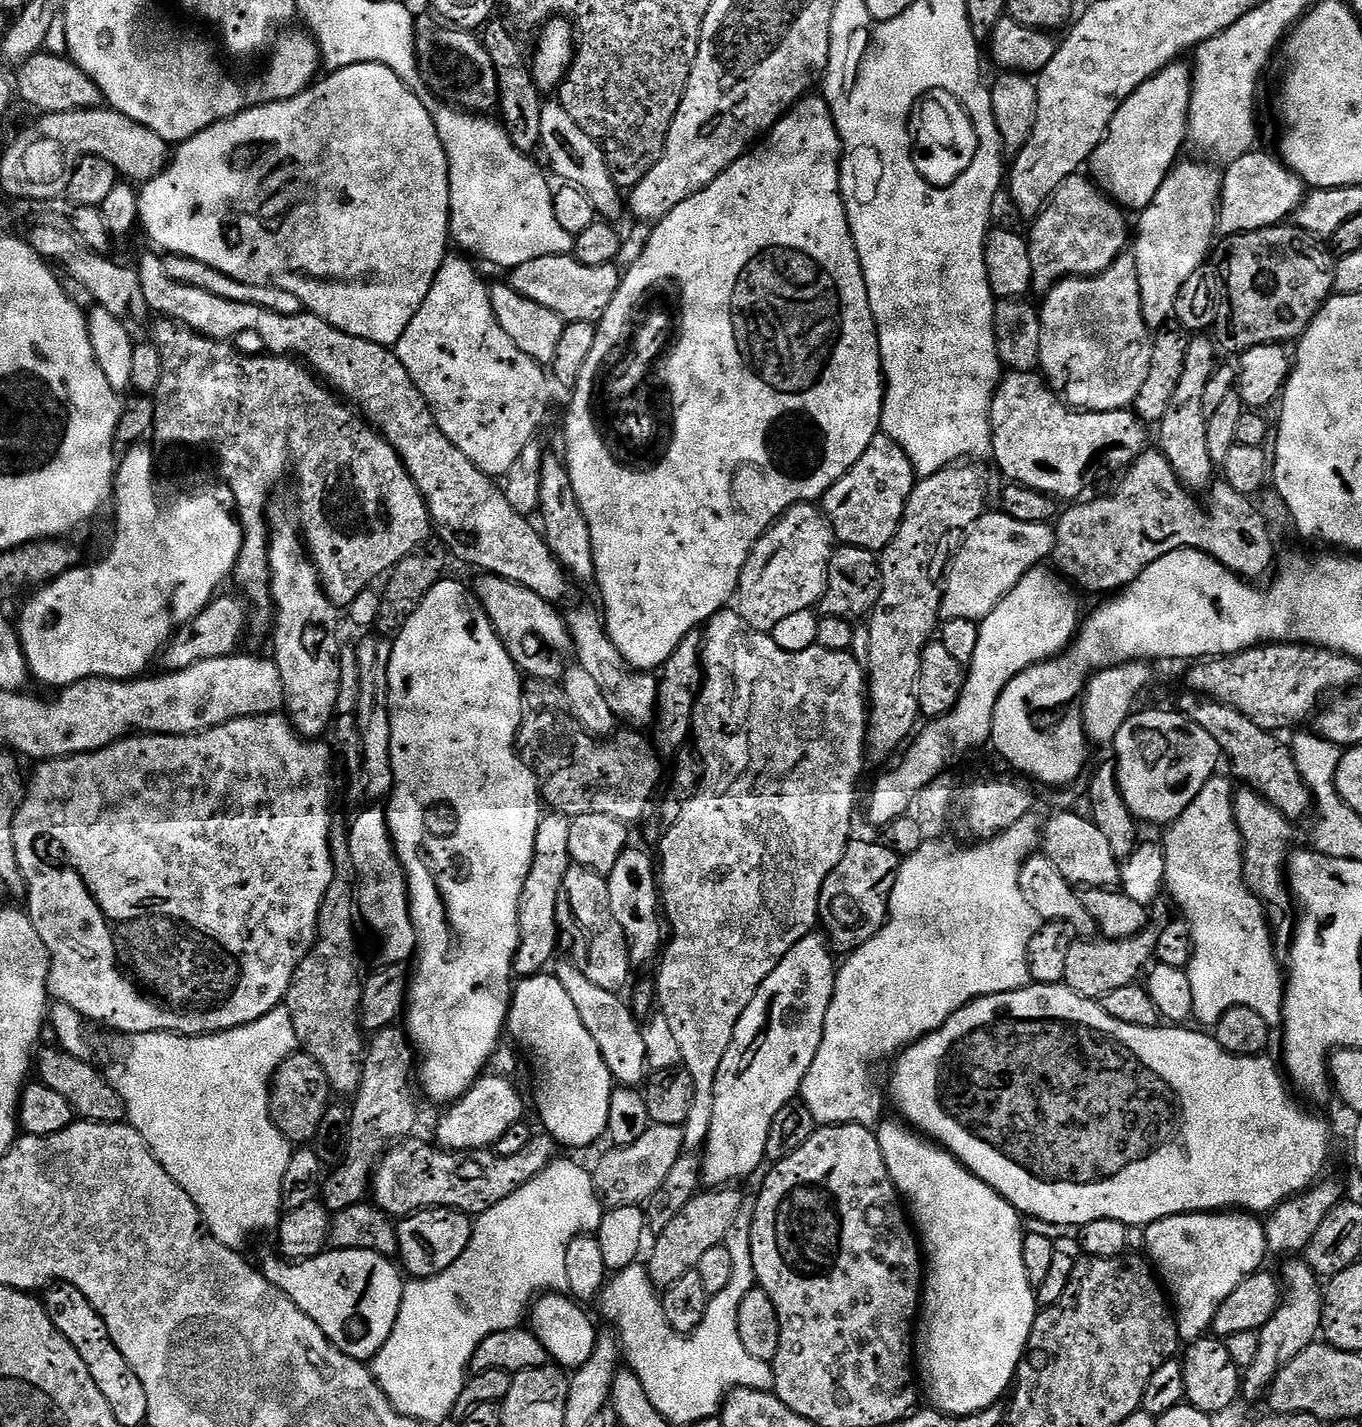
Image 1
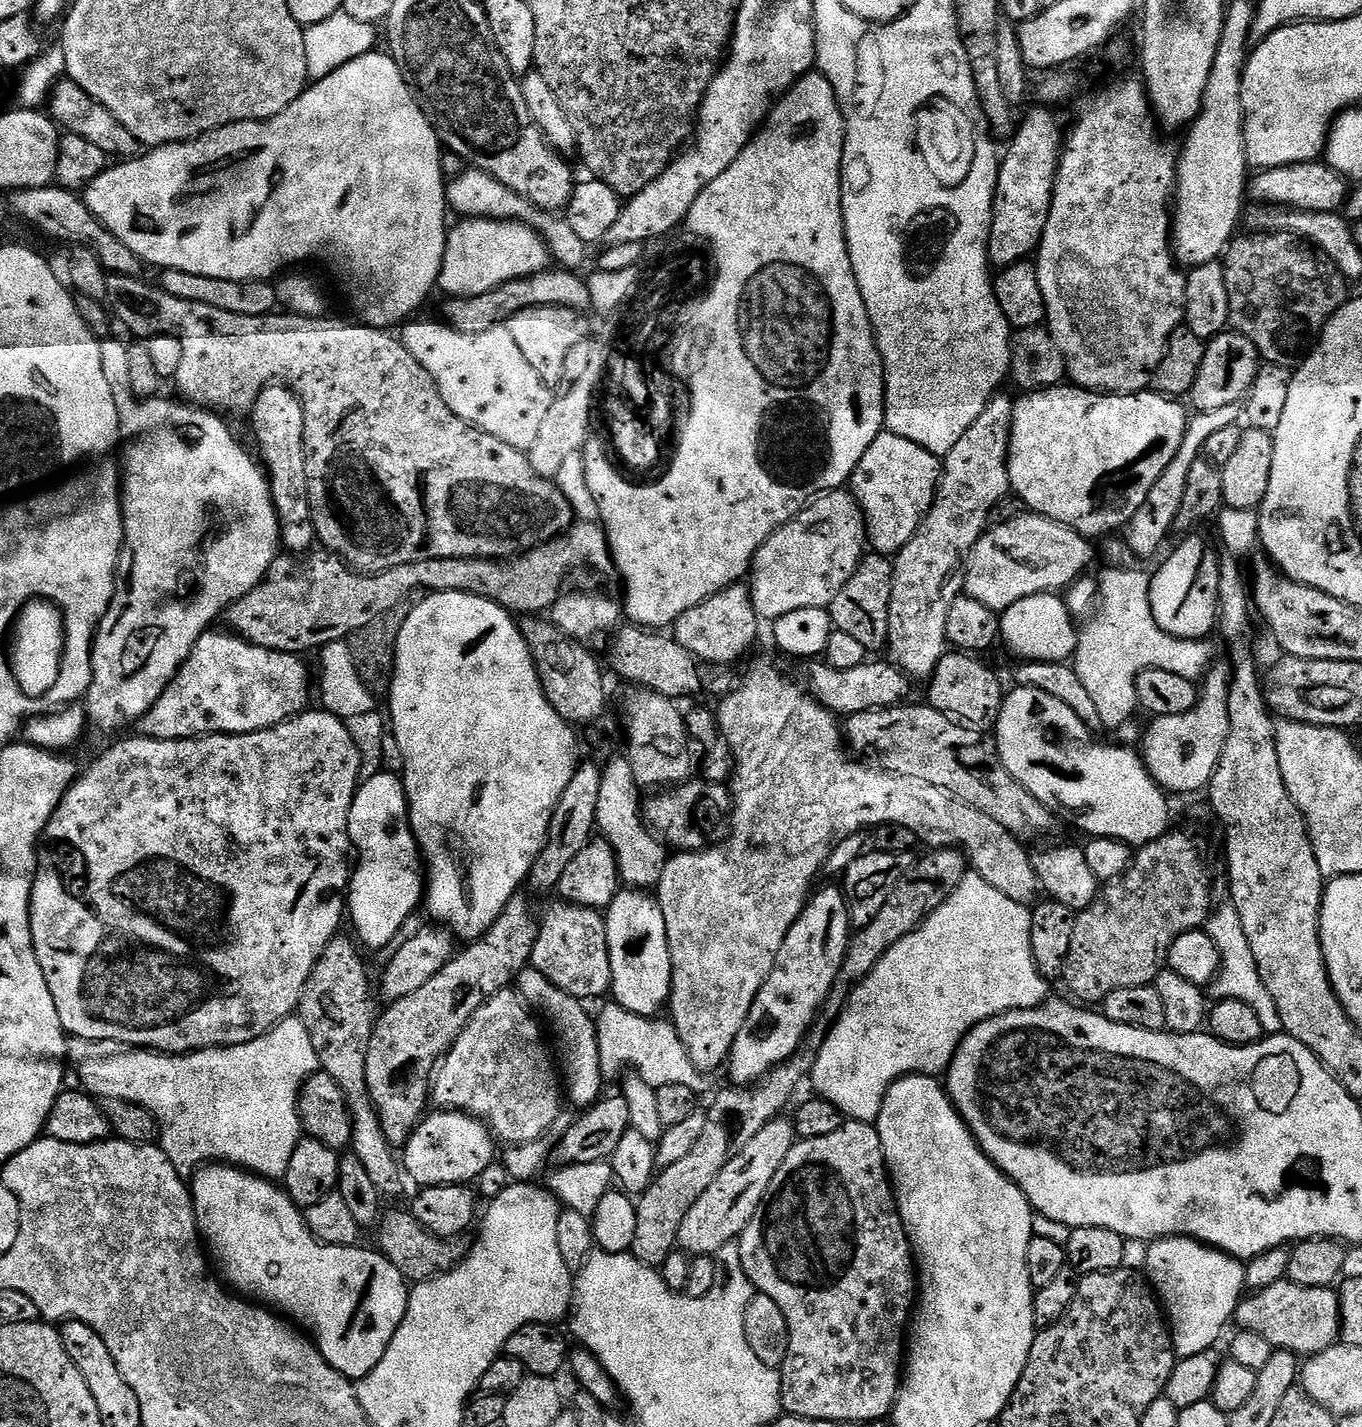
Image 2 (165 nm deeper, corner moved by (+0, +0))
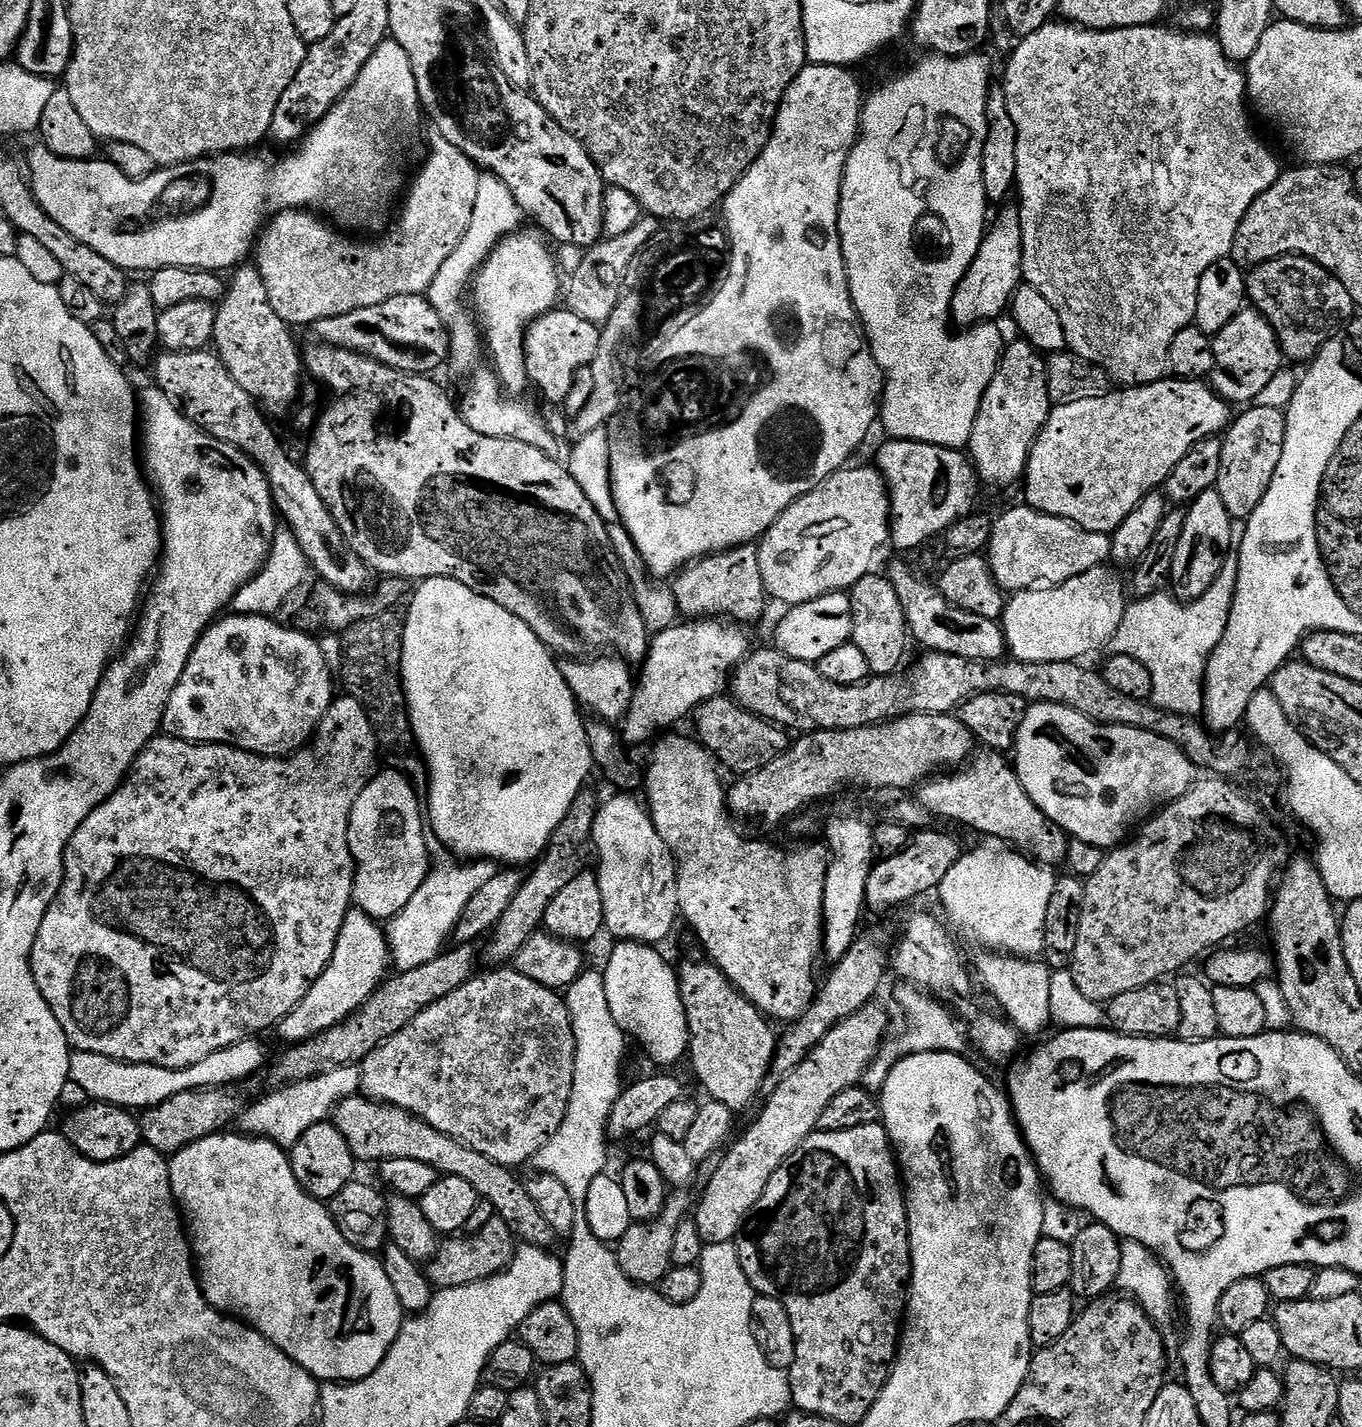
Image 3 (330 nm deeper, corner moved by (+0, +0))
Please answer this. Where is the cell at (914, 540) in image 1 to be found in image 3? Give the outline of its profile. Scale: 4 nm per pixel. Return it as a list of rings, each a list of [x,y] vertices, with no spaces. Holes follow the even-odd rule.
[[[1016,338],[1004,349],[1000,365],[980,403],[974,430],[966,445],[967,455],[983,487],[985,484],[988,488],[1008,488],[1023,481],[1032,444],[1042,426],[1046,426],[1053,407],[1045,357],[1027,340]]]

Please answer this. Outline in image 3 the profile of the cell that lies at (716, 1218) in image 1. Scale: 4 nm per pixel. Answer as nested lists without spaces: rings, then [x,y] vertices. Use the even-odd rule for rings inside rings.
[[[876,1002],[867,1004],[864,1008],[854,1013],[853,1016],[846,1018],[842,1022],[838,1022],[838,1024],[834,1026],[824,1038],[822,1038],[822,1042],[818,1042],[818,1046],[814,1046],[814,1050],[810,1050],[810,1054],[802,1062],[802,1066],[795,1068],[794,1071],[789,1074],[789,1076],[783,1077],[783,1079],[777,1083],[780,1085],[778,1085],[777,1088],[773,1090],[772,1097],[770,1097],[769,1100],[765,1102],[764,1109],[762,1109],[760,1112],[760,1117],[758,1117],[757,1120],[754,1121],[753,1124],[741,1134],[740,1137],[738,1137],[739,1135],[735,1137],[735,1140],[737,1139],[736,1145],[734,1145],[728,1153],[726,1153],[727,1151],[723,1153],[723,1156],[725,1155],[724,1161],[722,1161],[721,1164],[713,1170],[712,1177],[709,1178],[708,1185],[705,1186],[704,1193],[702,1193],[700,1196],[700,1205],[698,1205],[697,1208],[695,1205],[694,1208],[694,1219],[696,1221],[696,1225],[698,1226],[698,1234],[704,1239],[705,1242],[708,1244],[727,1244],[729,1242],[735,1241],[737,1237],[739,1237],[740,1233],[744,1230],[745,1224],[748,1223],[749,1216],[751,1216],[752,1212],[756,1208],[757,1202],[759,1202],[762,1198],[762,1194],[766,1190],[766,1186],[770,1182],[770,1178],[774,1174],[774,1170],[778,1166],[782,1166],[782,1162],[786,1158],[790,1158],[790,1154],[794,1154],[794,1150],[798,1150],[798,1146],[803,1140],[805,1140],[805,1138],[807,1138],[807,1136],[811,1136],[813,1132],[817,1131],[820,1118],[822,1116],[822,1110],[826,1108],[830,1102],[830,1098],[834,1098],[835,1095],[840,1094],[842,1090],[857,1087],[857,1085],[859,1085],[861,1081],[865,1079],[868,1068],[870,1065],[872,1065],[872,1061],[875,1060],[877,1052],[879,1052],[882,1047],[882,1043],[886,1034],[884,1031],[886,1031],[888,1028],[888,1016],[883,1012],[882,1009],[879,1008],[878,1005],[879,1003]]]

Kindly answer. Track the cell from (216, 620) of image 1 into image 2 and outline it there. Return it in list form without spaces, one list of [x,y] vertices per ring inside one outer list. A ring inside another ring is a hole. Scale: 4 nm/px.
[[[592,520],[575,521],[574,527],[560,533],[554,540],[548,540],[542,545],[528,549],[527,552],[515,558],[502,560],[478,560],[476,558],[430,558],[417,564],[403,564],[394,566],[385,572],[365,574],[357,572],[355,568],[344,563],[339,556],[327,551],[316,550],[307,558],[300,559],[292,554],[277,555],[276,561],[268,568],[263,582],[254,586],[242,598],[238,598],[228,607],[226,621],[233,633],[248,643],[274,650],[275,652],[290,652],[305,654],[311,648],[320,650],[332,640],[350,638],[362,626],[370,626],[374,618],[382,618],[390,610],[400,608],[403,600],[411,592],[425,588],[425,593],[433,592],[465,592],[474,594],[478,598],[486,598],[498,606],[508,609],[513,614],[544,614],[556,603],[562,595],[564,583],[568,575],[575,568],[589,568],[592,572],[605,572],[608,576],[615,577],[616,559],[608,547],[608,532],[604,525]]]

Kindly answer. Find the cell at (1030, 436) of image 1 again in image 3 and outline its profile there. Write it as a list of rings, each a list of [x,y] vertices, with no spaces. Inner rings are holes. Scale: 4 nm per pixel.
[[[1165,378],[1153,384],[1137,384],[1120,390],[1124,392],[1116,391],[1109,390],[1103,396],[1091,396],[1090,398],[1082,398],[1078,402],[1058,404],[1053,407],[1051,414],[1048,415],[1046,426],[1042,426],[1042,430],[1032,444],[1032,449],[1028,455],[1028,469],[1024,471],[1022,481],[1023,488],[1025,487],[1024,496],[1028,499],[1025,500],[1027,507],[1036,512],[1045,512],[1048,516],[1057,516],[1063,520],[1069,520],[1077,524],[1079,528],[1085,528],[1091,532],[1112,534],[1122,526],[1122,522],[1125,522],[1127,516],[1142,502],[1148,492],[1155,492],[1163,485],[1170,474],[1170,470],[1174,470],[1174,466],[1178,466],[1178,462],[1182,462],[1182,458],[1186,458],[1186,450],[1190,450],[1190,446],[1194,446],[1194,442],[1202,442],[1207,436],[1223,433],[1230,423],[1229,405],[1223,397],[1217,395],[1213,387],[1198,380]]]

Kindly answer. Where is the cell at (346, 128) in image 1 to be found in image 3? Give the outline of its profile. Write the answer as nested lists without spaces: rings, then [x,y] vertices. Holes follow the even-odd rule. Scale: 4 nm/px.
[[[387,38],[374,50],[373,56],[366,62],[364,69],[358,74],[357,80],[353,82],[348,92],[321,118],[317,126],[300,140],[298,147],[292,150],[297,150],[297,152],[290,153],[282,160],[274,160],[270,156],[252,156],[256,154],[245,154],[244,152],[226,152],[218,156],[205,156],[202,160],[192,160],[188,164],[164,166],[144,180],[135,180],[118,170],[118,166],[112,164],[108,158],[102,158],[102,160],[98,160],[99,158],[64,160],[62,157],[51,153],[48,148],[40,146],[37,147],[37,152],[29,154],[29,169],[27,168],[27,171],[30,173],[32,192],[36,195],[36,201],[42,206],[44,213],[50,218],[54,218],[54,222],[58,222],[58,226],[66,229],[66,234],[74,234],[74,238],[78,238],[78,242],[86,242],[86,246],[90,246],[90,250],[98,250],[98,254],[102,254],[102,258],[106,258],[106,262],[114,262],[114,266],[123,268],[125,273],[145,272],[145,274],[151,274],[160,268],[178,266],[179,268],[201,268],[207,272],[220,274],[223,273],[223,268],[232,270],[245,263],[249,259],[266,221],[273,216],[279,216],[282,212],[312,210],[317,204],[321,208],[319,211],[325,217],[333,216],[337,220],[335,223],[344,230],[368,228],[371,224],[378,223],[387,214],[392,199],[396,195],[399,197],[405,187],[404,176],[400,173],[400,155],[407,150],[408,143],[415,138],[416,127],[420,124],[420,116],[422,120],[420,95],[418,94],[418,86],[414,82],[414,70],[410,70],[410,58],[406,58],[406,50],[402,50],[402,46],[398,46],[396,40]]]

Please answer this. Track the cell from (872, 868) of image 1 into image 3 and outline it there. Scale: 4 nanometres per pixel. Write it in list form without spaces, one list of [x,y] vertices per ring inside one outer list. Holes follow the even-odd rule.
[[[931,828],[915,833],[903,850],[883,857],[875,863],[867,880],[865,905],[869,908],[890,908],[930,890],[935,891],[949,870],[962,855],[957,840]]]

